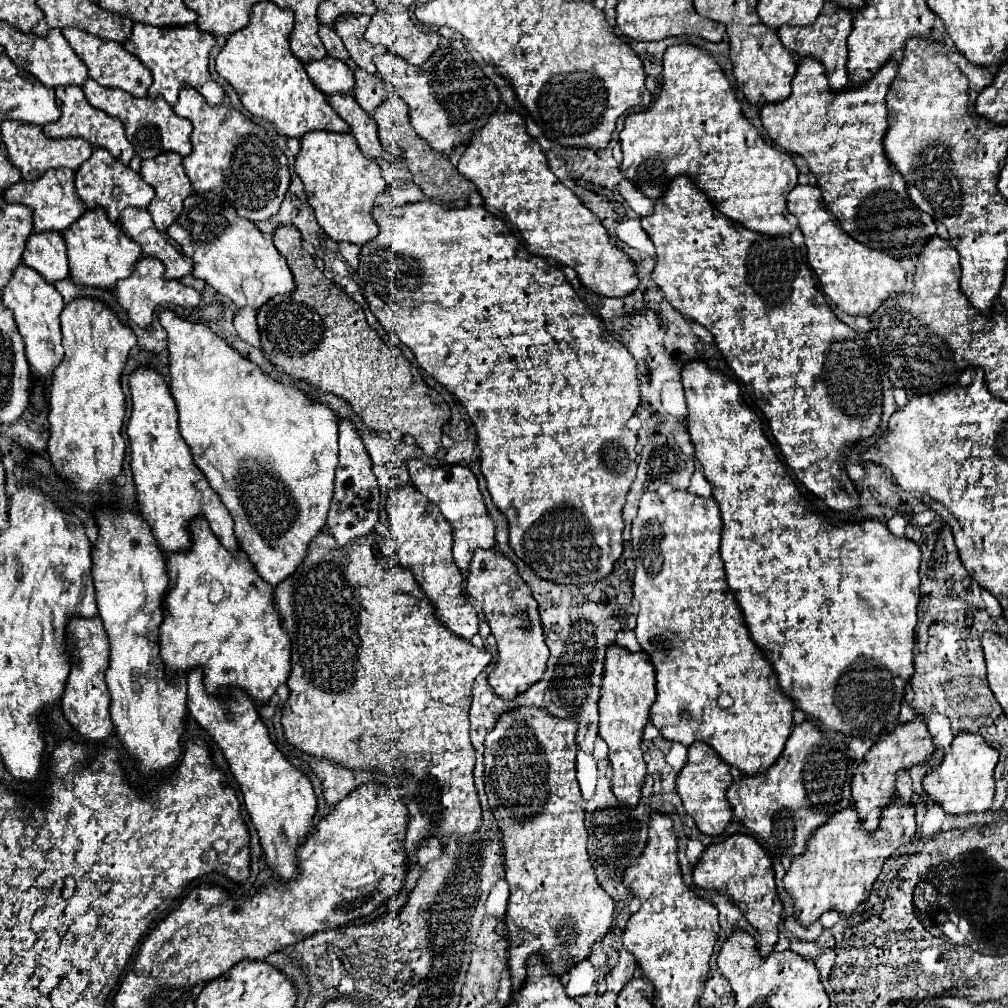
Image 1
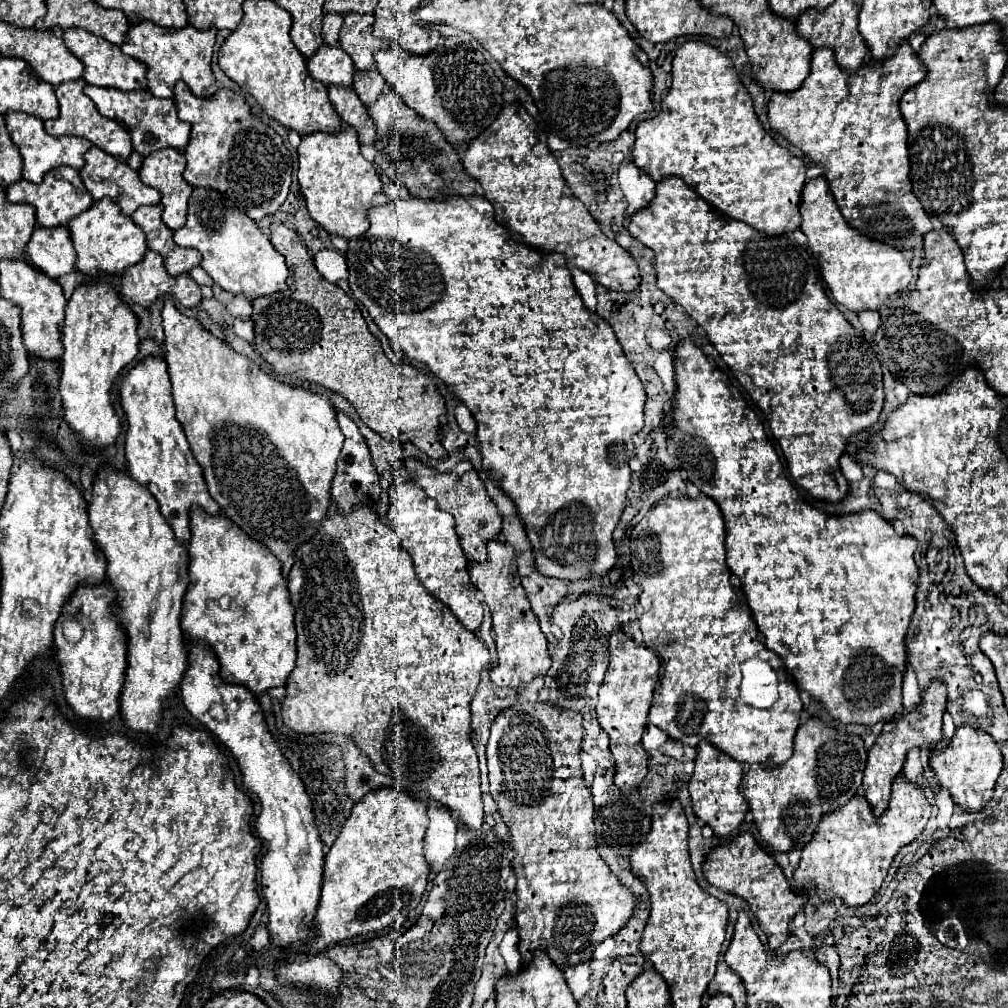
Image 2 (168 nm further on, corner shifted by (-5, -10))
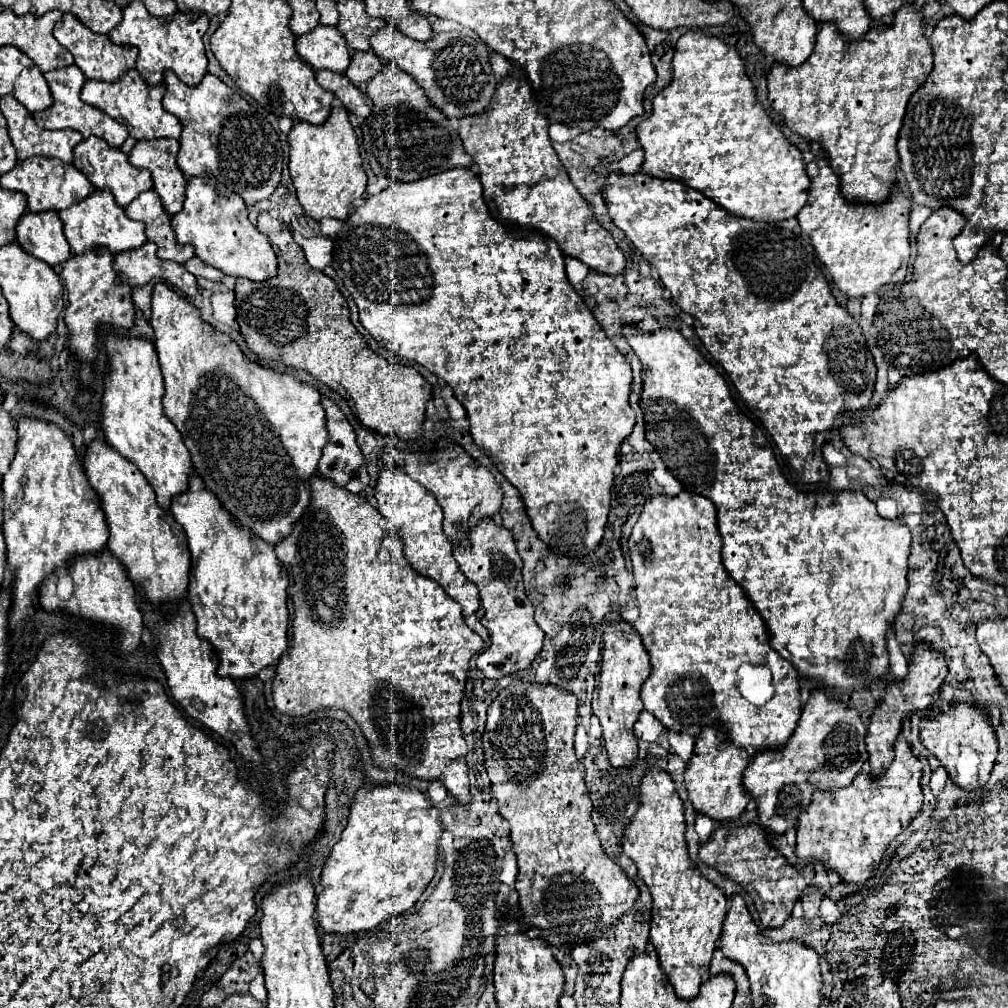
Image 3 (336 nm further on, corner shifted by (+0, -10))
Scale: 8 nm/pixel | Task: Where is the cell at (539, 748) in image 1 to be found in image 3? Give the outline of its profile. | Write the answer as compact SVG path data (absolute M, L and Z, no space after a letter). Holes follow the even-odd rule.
M513 680L507 688L503 688L497 698L491 702L491 706L487 708L487 726L483 732L483 750L485 750L485 768L487 774L491 778L491 788L493 794L497 796L499 802L499 812L501 816L509 822L511 826L511 842L513 842L513 850L517 854L517 866L519 866L519 878L517 878L517 892L519 892L519 908L523 910L523 916L527 920L527 924L531 926L539 926L543 930L543 938L555 946L555 948L573 948L577 944L591 944L593 938L605 930L605 926L609 926L617 916L625 914L639 898L639 888L633 880L629 880L629 876L623 872L621 866L617 866L601 848L597 830L591 822L591 798L589 792L585 788L585 780L583 780L583 770L581 764L575 756L573 750L573 734L575 734L575 726L577 726L577 696L569 694L569 690L561 690L559 686L549 686L549 684L539 684L539 682L527 682L527 680Z

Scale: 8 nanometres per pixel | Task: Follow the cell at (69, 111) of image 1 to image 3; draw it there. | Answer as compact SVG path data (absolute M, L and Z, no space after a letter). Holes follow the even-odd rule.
M73 64L73 66L65 66L65 68L59 68L59 70L51 70L51 72L45 72L45 80L49 84L49 90L51 90L51 96L53 96L53 104L49 106L49 110L41 110L41 112L35 112L33 118L35 122L41 126L41 128L47 128L47 130L63 130L63 128L73 128L77 132L83 134L83 138L89 138L89 136L99 136L103 138L109 146L113 148L119 148L125 138L129 136L127 128L123 124L119 124L117 120L109 118L105 112L97 110L95 106L89 106L85 104L81 98L79 98L79 90L85 82L85 76L81 74L81 70Z

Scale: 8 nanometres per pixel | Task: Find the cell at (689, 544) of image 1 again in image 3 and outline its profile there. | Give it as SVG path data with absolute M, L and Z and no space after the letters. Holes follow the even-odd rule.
M683 490L677 496L653 496L645 502L629 538L629 556L641 610L633 626L641 634L651 658L651 674L641 686L641 700L645 710L659 718L671 732L697 736L703 726L723 722L735 746L751 746L755 750L777 748L789 740L801 716L799 672L791 662L771 650L769 632L761 614L721 562L721 546L723 540L717 530L717 514L709 498ZM743 662L765 664L773 674L775 694L761 708L749 704L745 698L737 698L735 674Z

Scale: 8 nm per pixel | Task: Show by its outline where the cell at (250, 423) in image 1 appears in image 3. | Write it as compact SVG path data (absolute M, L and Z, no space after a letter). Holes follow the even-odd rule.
M163 282L153 288L149 324L155 330L155 350L165 380L163 410L177 426L183 440L187 440L185 444L191 452L193 468L241 526L247 526L265 542L277 544L281 538L289 536L293 522L297 522L307 508L311 500L309 476L315 474L321 450L329 440L325 410L317 388L295 376L251 362L227 334L203 322L199 310Z

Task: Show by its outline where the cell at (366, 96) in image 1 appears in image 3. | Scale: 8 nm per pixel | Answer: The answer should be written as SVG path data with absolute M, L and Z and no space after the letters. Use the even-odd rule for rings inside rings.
M367 50L367 52L353 52L351 64L345 70L345 76L355 86L365 88L365 84L369 82L369 78L373 78L373 74L377 74L377 70L381 70L381 60L377 58L377 54L373 54L371 50Z

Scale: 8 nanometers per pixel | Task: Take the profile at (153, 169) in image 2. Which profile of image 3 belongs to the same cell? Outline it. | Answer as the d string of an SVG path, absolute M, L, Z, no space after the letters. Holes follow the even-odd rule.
M157 138L157 140L139 140L131 154L129 162L137 168L147 168L153 176L153 188L161 196L163 206L169 214L177 214L183 208L185 200L185 174L181 174L177 166L179 142L173 138Z

